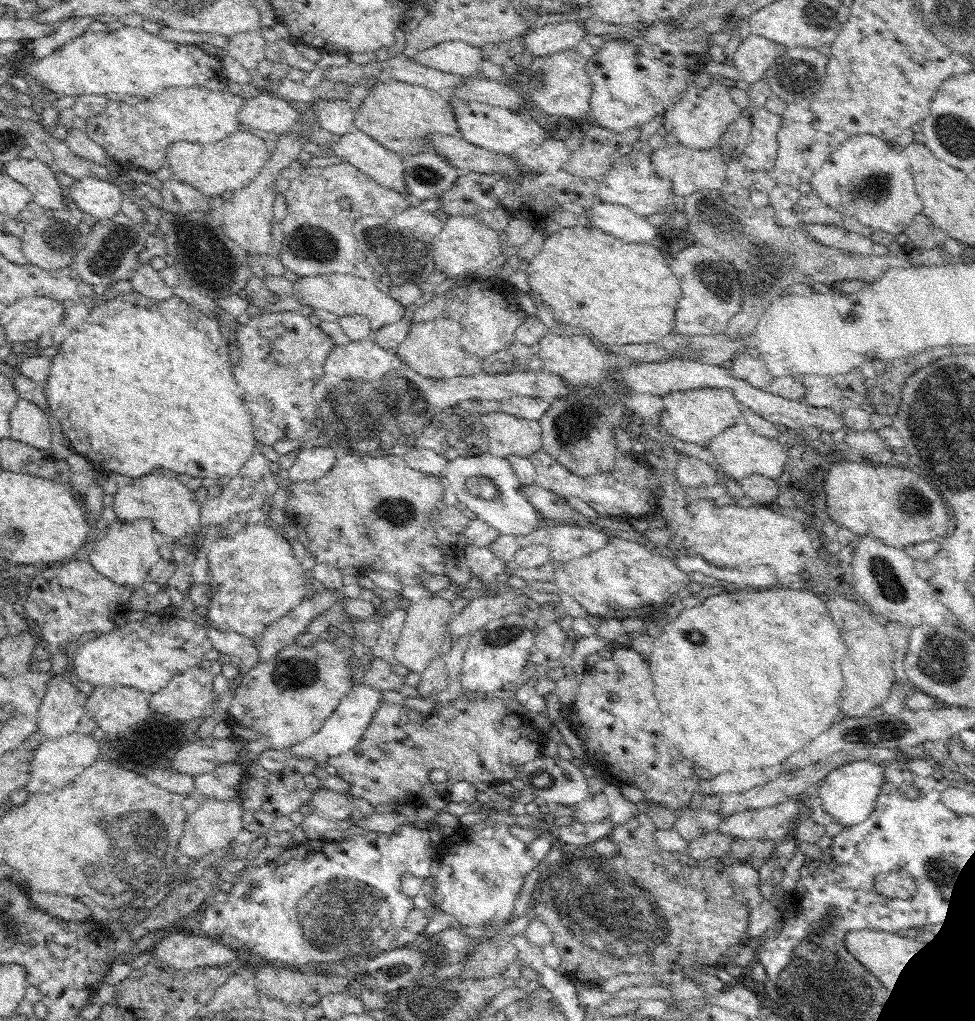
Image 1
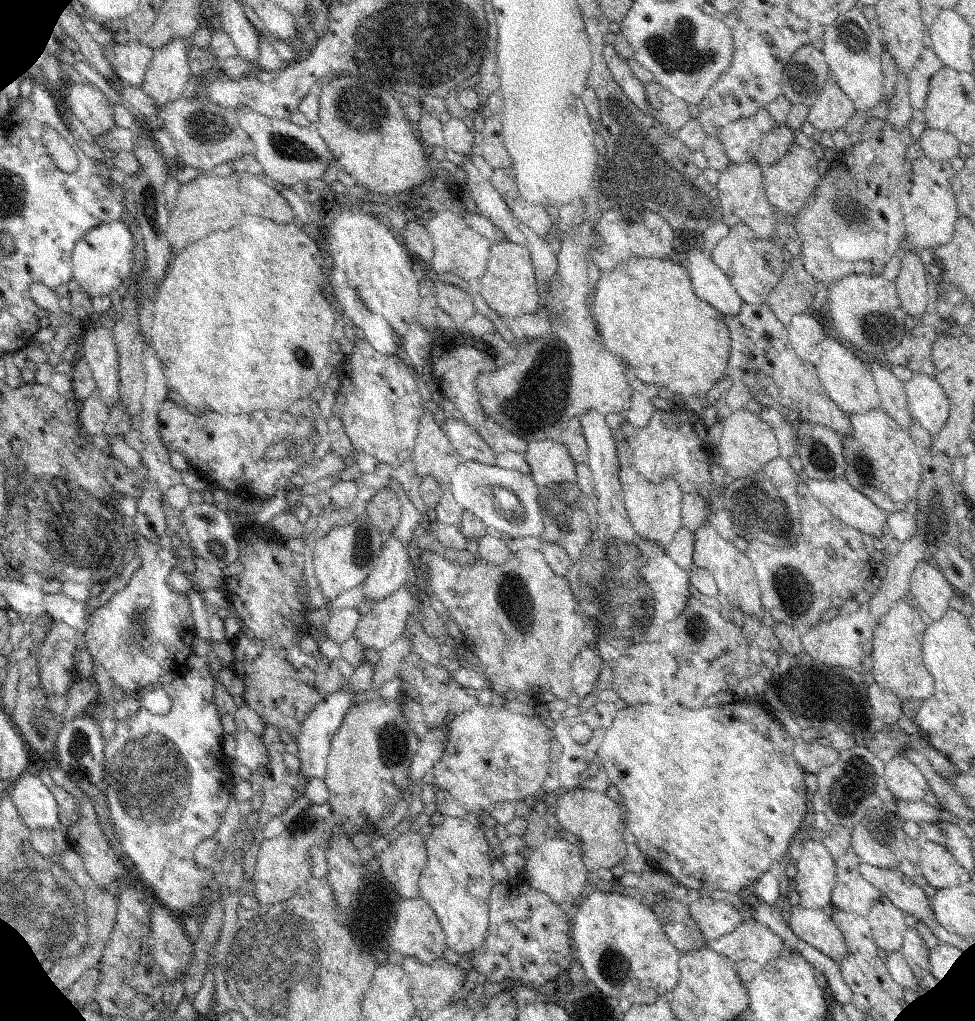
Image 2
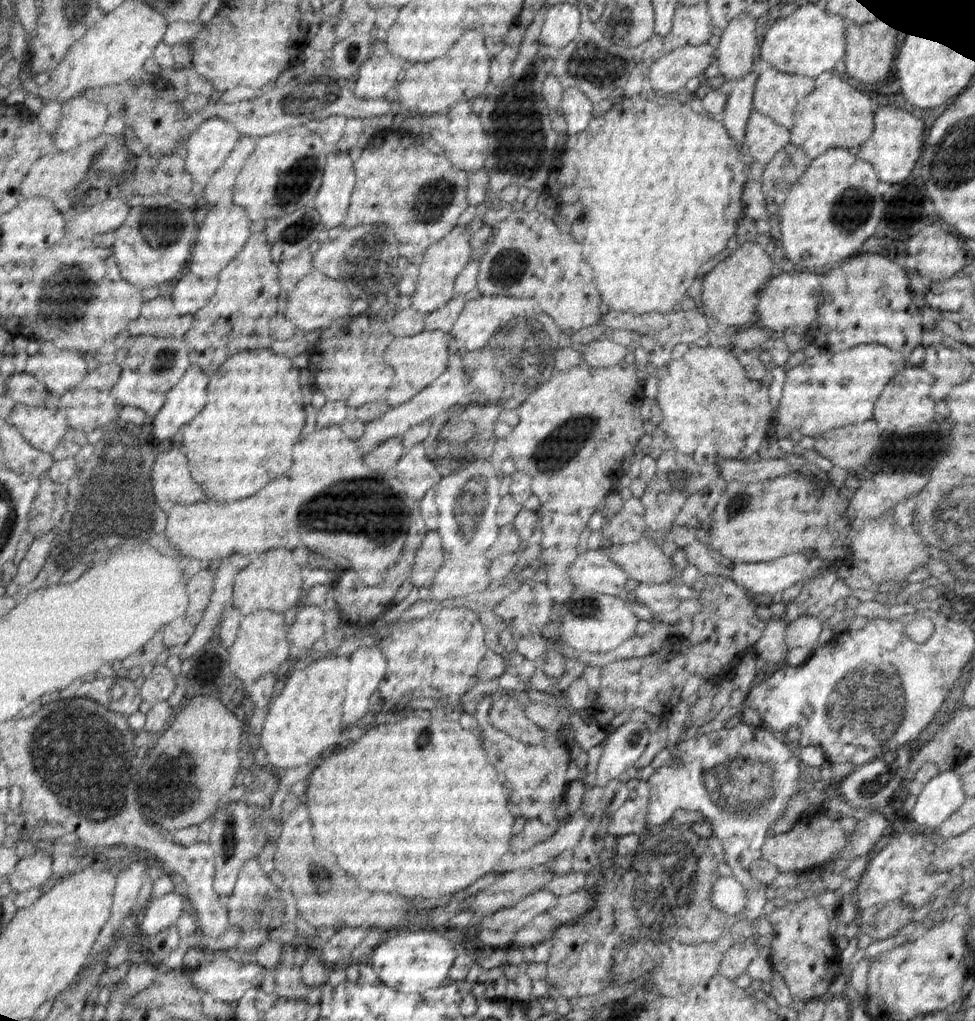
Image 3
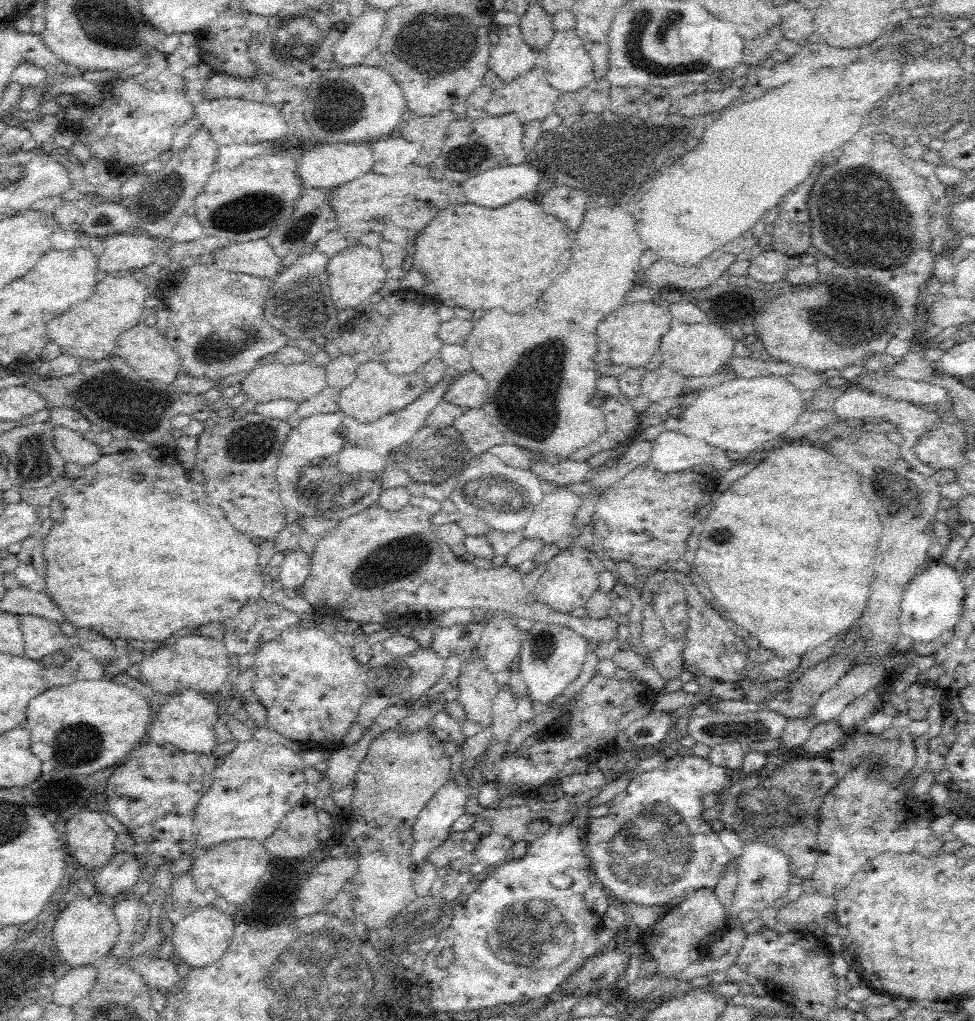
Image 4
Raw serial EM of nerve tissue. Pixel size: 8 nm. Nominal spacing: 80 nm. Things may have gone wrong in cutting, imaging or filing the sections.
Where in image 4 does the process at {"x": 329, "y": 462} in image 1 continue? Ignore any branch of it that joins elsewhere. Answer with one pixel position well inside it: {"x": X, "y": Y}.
{"x": 294, "y": 571}

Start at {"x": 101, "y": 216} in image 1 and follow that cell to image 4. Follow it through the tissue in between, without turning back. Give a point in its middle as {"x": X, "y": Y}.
{"x": 16, "y": 403}

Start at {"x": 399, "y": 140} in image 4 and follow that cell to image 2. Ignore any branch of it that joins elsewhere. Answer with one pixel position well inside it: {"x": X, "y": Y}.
{"x": 805, "y": 330}

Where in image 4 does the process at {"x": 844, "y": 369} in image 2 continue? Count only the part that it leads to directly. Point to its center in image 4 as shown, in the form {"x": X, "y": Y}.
{"x": 331, "y": 166}

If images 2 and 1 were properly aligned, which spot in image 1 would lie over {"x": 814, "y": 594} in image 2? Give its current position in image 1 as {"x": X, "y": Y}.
{"x": 305, "y": 226}

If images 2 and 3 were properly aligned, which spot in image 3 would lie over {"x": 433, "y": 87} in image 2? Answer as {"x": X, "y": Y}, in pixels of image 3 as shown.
{"x": 120, "y": 729}

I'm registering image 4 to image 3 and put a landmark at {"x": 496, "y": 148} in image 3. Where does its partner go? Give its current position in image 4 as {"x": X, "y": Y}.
{"x": 145, "y": 391}

